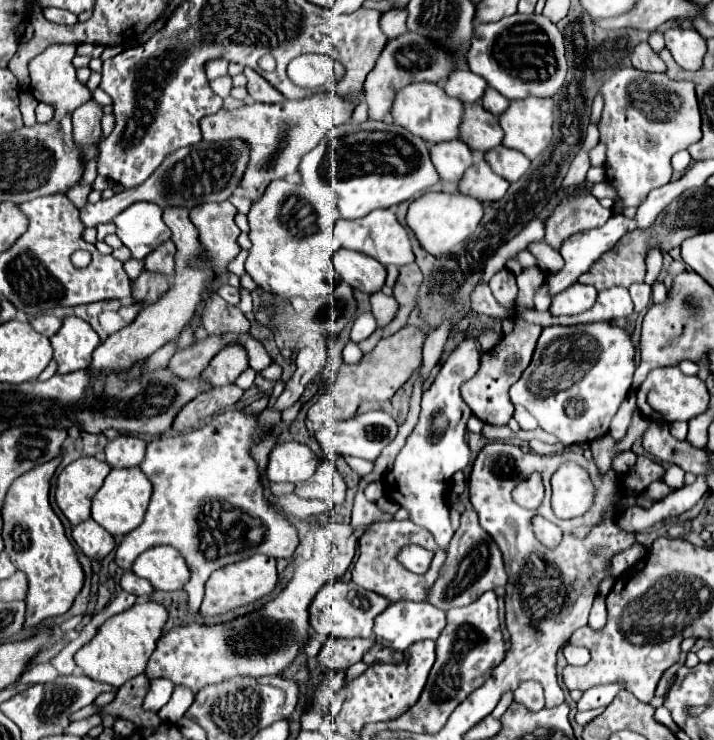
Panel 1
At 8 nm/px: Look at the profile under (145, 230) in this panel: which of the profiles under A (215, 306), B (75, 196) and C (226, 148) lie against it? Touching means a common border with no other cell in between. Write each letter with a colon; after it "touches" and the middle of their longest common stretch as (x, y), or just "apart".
A: apart
B: apart
C: touches (134, 203)

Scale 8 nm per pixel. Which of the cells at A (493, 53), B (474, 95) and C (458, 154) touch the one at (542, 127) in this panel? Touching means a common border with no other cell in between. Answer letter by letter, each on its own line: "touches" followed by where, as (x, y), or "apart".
A: touches (532, 96)
B: apart
C: apart

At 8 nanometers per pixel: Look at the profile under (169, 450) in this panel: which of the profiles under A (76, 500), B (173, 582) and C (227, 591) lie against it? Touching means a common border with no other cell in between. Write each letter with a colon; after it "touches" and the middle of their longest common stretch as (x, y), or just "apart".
A: apart
B: touches (171, 547)
C: touches (229, 564)

